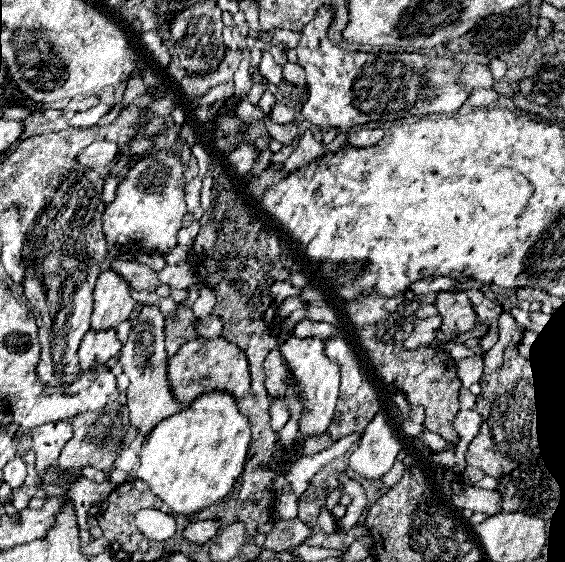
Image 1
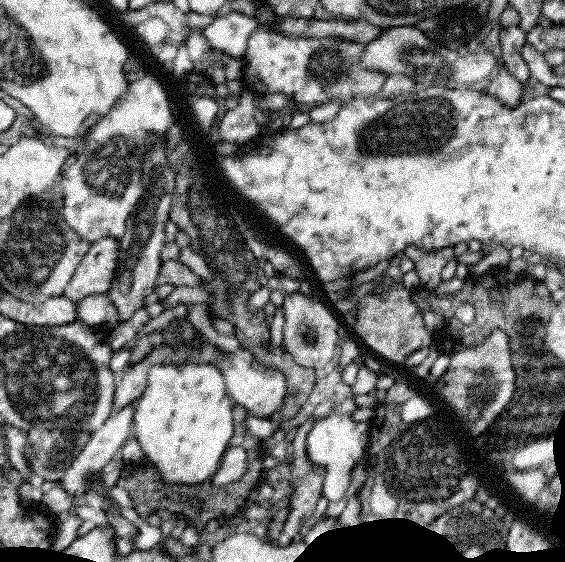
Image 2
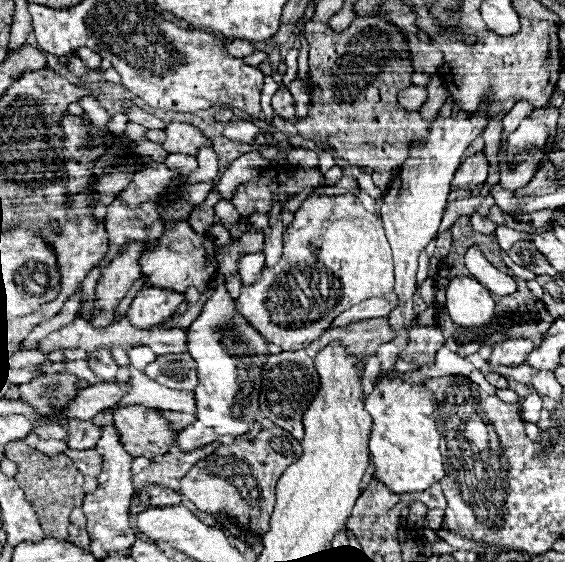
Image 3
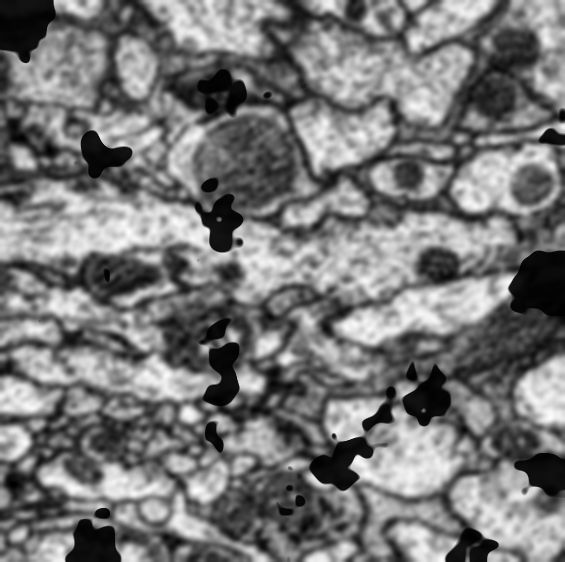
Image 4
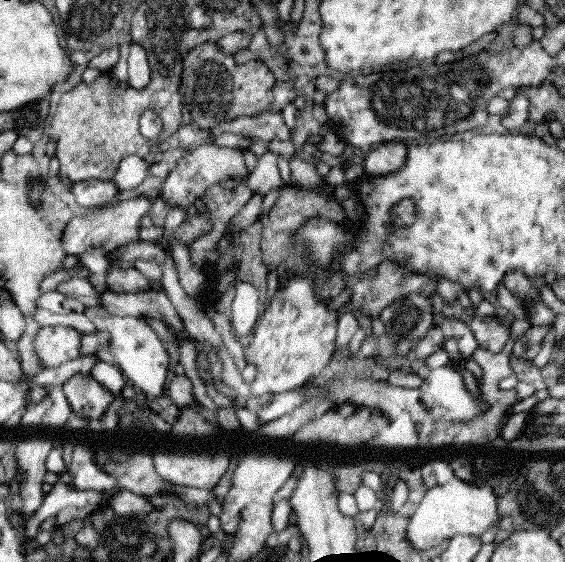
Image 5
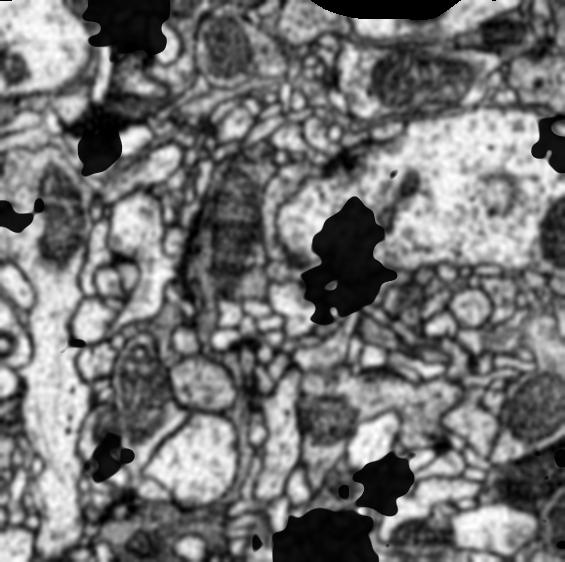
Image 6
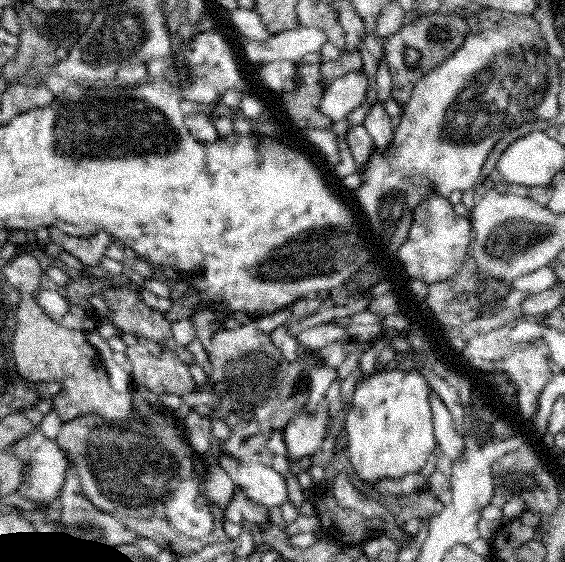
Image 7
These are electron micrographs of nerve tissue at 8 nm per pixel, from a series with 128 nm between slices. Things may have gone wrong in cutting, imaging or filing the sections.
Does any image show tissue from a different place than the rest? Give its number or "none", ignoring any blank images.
4

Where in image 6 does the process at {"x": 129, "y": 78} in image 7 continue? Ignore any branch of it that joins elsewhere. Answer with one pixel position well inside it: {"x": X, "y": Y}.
{"x": 509, "y": 97}

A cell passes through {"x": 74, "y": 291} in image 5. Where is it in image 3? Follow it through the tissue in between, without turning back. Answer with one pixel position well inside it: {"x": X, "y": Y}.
{"x": 524, "y": 255}

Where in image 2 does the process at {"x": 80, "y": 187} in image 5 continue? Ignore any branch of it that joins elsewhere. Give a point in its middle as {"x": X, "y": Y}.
{"x": 23, "y": 172}

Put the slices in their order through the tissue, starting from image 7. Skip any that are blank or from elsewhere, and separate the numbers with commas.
7, 2, 1, 6, 5, 3

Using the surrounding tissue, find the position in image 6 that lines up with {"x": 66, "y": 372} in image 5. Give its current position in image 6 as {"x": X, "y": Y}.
{"x": 81, "y": 354}

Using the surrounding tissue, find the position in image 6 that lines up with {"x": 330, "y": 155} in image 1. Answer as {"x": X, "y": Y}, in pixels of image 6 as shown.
{"x": 354, "y": 145}

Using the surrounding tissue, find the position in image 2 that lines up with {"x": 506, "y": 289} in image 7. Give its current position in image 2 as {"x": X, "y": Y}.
{"x": 22, "y": 248}

